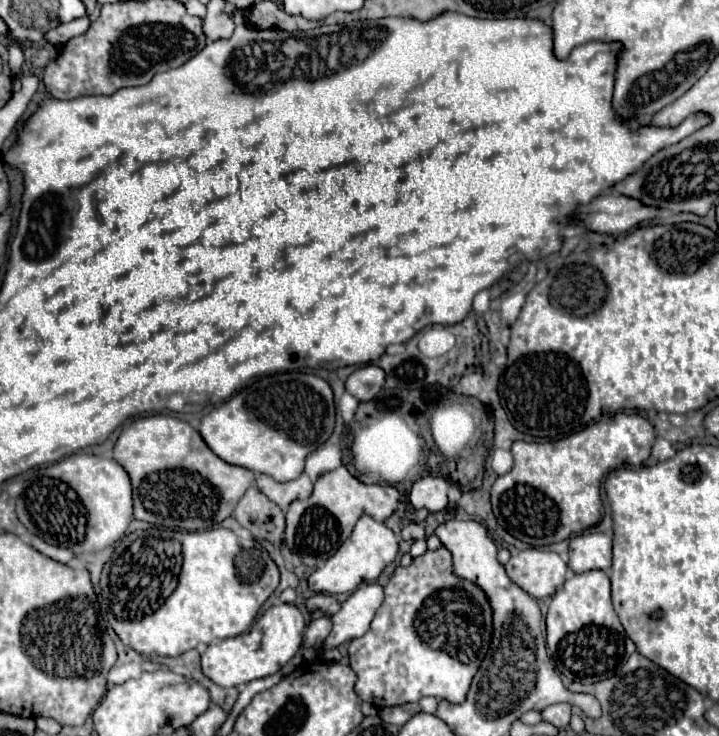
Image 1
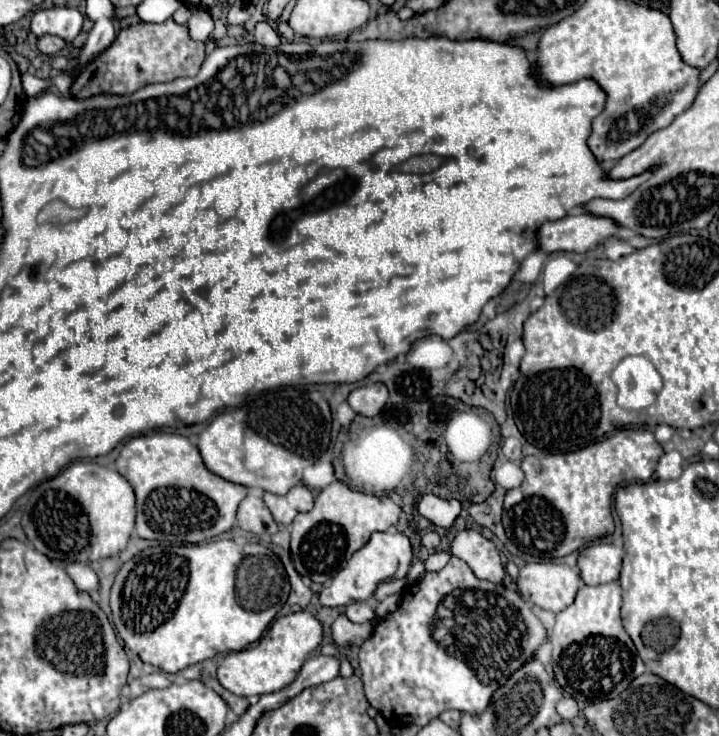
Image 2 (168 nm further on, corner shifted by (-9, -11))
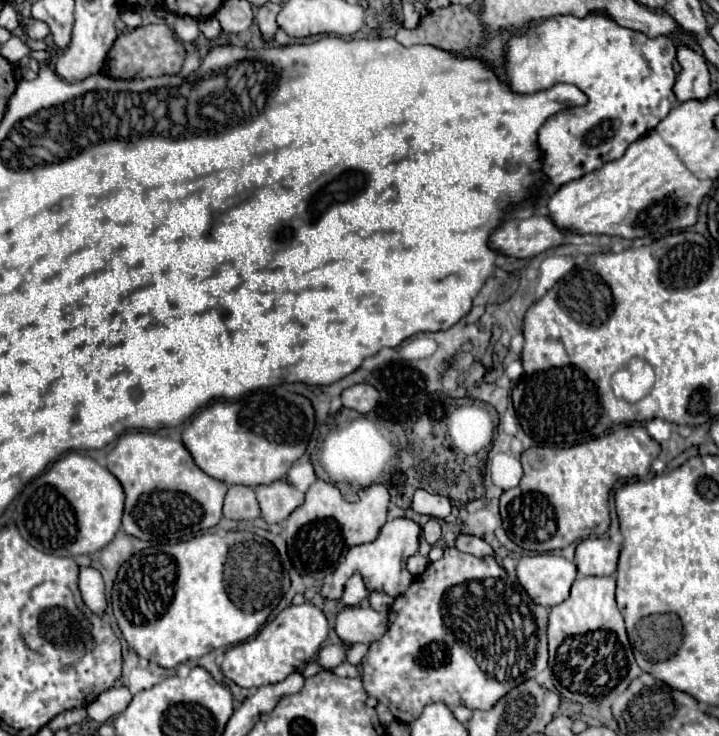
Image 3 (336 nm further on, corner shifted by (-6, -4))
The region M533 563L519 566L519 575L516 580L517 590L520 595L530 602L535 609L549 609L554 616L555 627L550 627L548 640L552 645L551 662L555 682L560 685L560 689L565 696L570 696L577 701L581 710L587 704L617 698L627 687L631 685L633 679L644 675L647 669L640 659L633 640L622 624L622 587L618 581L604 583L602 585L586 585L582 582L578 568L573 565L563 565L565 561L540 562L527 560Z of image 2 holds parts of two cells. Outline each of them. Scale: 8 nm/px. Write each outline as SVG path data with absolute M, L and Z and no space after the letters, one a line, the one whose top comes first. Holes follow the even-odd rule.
M563 560L552 562L527 561L533 563L527 563L527 565L521 563L516 580L517 590L527 602L530 602L537 610L539 610L538 607L549 609L553 616L573 604L576 593L583 584L580 572L575 565L573 567L563 565L565 563Z
M618 581L604 583L602 585L582 584L576 593L573 604L554 615L555 627L550 627L548 640L552 645L551 662L555 682L560 685L560 689L565 696L570 696L577 701L581 710L587 704L617 698L627 687L631 685L633 679L644 675L647 669L640 659L633 640L622 624L622 587Z

